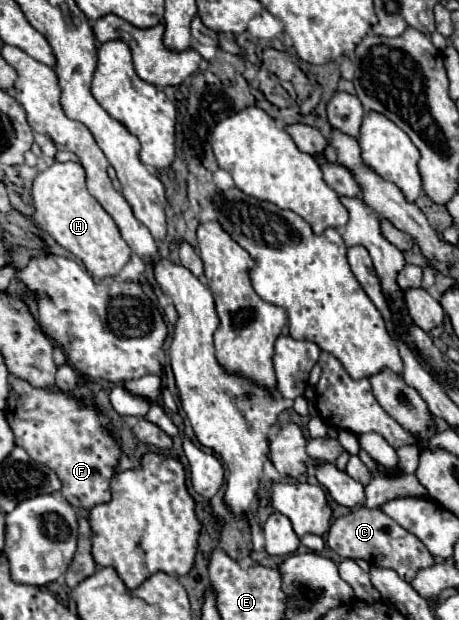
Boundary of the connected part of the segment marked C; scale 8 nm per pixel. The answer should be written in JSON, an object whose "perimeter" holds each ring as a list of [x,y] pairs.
{"perimeter":[[[363,505],[351,509],[347,515],[337,517],[333,521],[327,533],[327,545],[345,559],[365,559],[373,567],[389,567],[397,571],[397,575],[407,583],[413,581],[419,569],[431,567],[435,563],[427,547],[413,533],[407,533],[381,509],[369,509]]]}

